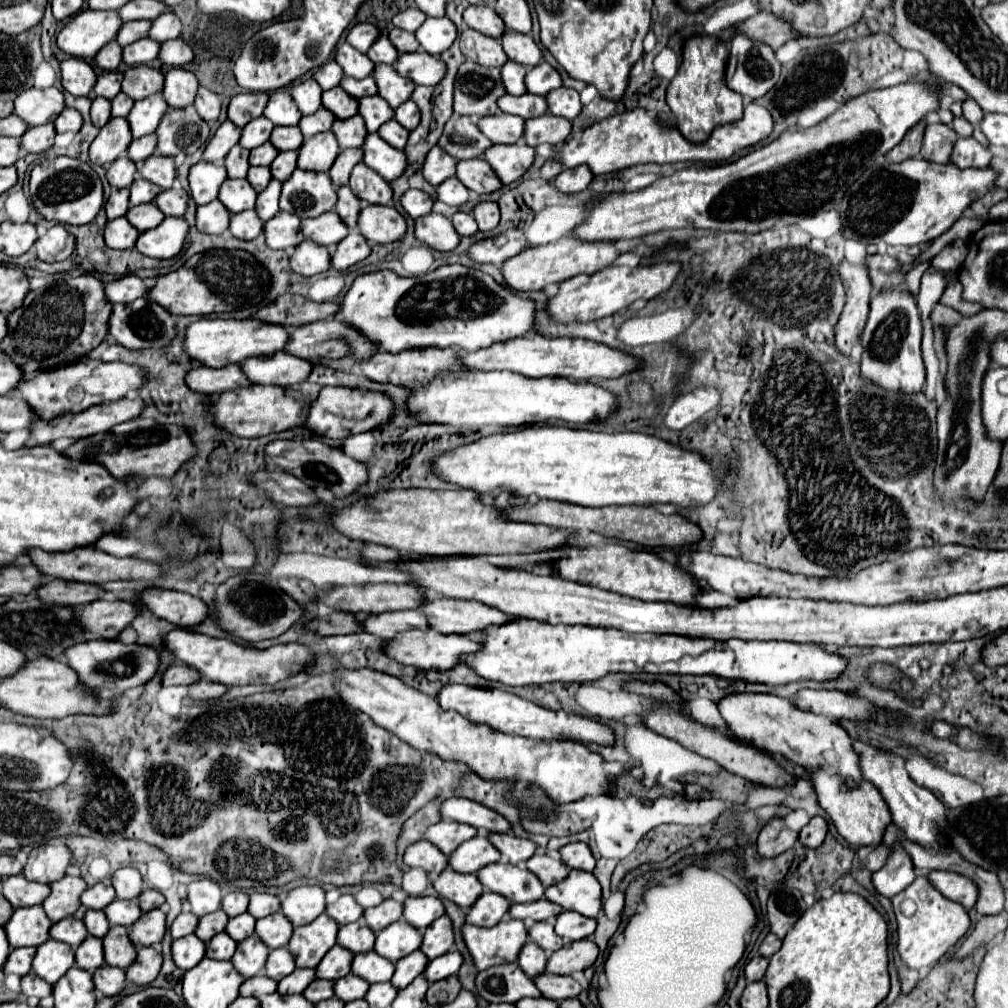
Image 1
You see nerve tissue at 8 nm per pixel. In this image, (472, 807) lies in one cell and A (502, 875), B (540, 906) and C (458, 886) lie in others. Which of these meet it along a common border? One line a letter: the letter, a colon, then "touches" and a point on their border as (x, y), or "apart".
A: apart
B: apart
C: apart

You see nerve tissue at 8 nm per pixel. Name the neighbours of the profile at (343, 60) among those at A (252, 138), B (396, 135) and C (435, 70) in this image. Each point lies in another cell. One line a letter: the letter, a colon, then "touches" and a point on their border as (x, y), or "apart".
A: apart
B: apart
C: apart

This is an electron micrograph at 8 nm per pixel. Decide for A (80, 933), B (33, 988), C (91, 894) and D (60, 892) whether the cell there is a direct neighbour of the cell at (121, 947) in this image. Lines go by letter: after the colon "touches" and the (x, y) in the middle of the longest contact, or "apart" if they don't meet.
A: apart
B: apart
C: apart
D: apart

